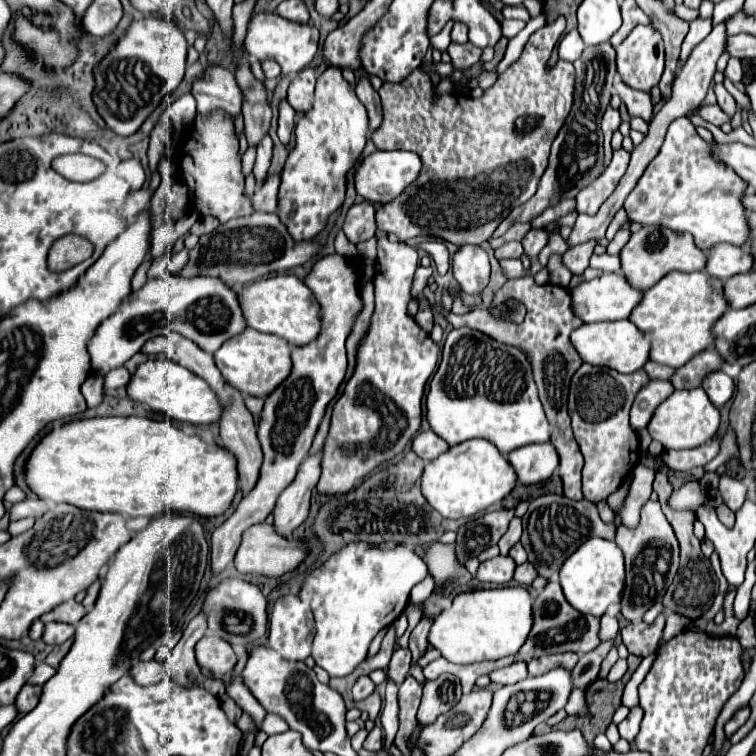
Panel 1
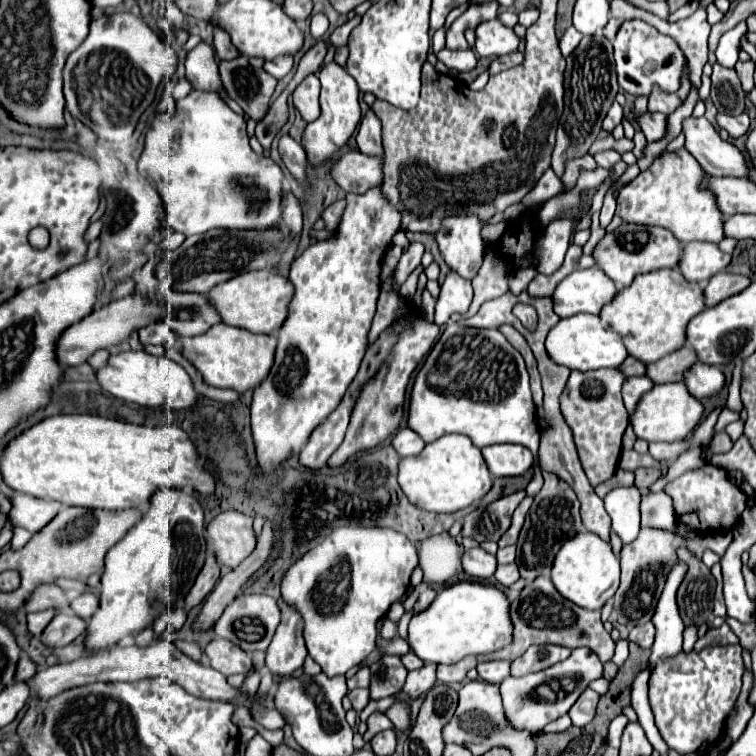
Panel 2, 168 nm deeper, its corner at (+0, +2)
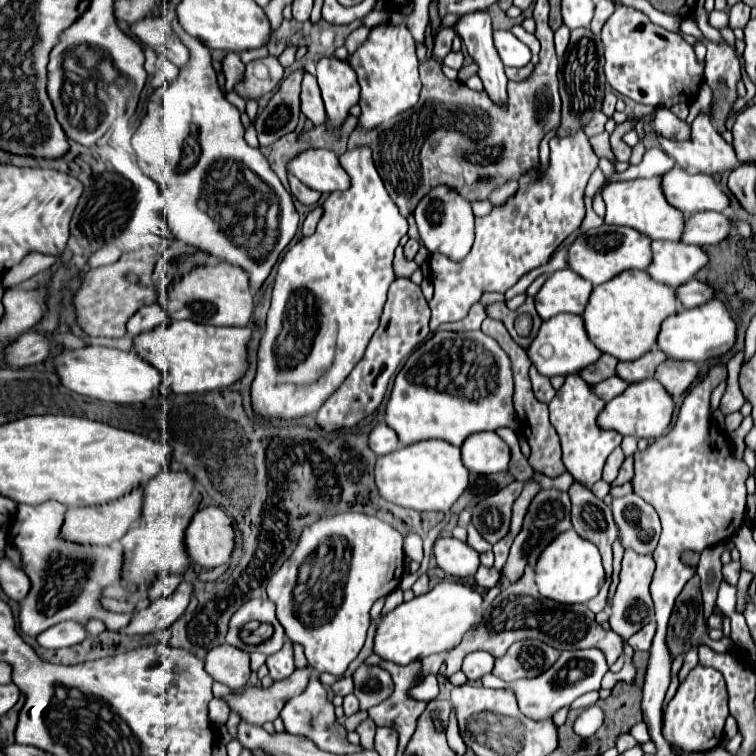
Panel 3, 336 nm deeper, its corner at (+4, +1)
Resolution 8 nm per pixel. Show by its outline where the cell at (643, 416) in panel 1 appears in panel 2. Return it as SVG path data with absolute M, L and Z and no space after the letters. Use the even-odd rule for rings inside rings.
M634 376L634 378L628 378L624 382L624 388L622 388L622 398L624 398L624 406L626 410L632 414L640 396L644 392L648 392L650 388L654 386L654 382L648 378L648 376Z

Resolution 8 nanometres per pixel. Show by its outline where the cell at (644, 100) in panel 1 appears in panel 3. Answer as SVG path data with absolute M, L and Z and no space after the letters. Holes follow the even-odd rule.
M708 113L698 115L698 127L692 129L692 141L670 141L660 133L656 133L656 139L664 153L692 173L728 173L738 165L732 145L718 135Z

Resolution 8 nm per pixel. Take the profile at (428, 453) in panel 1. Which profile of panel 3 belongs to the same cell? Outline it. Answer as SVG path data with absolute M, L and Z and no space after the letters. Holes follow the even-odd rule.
M378 423L370 431L368 445L372 447L372 451L376 455L388 455L388 453L392 453L392 451L396 451L400 447L400 439L398 439L396 431L390 429L386 423Z

